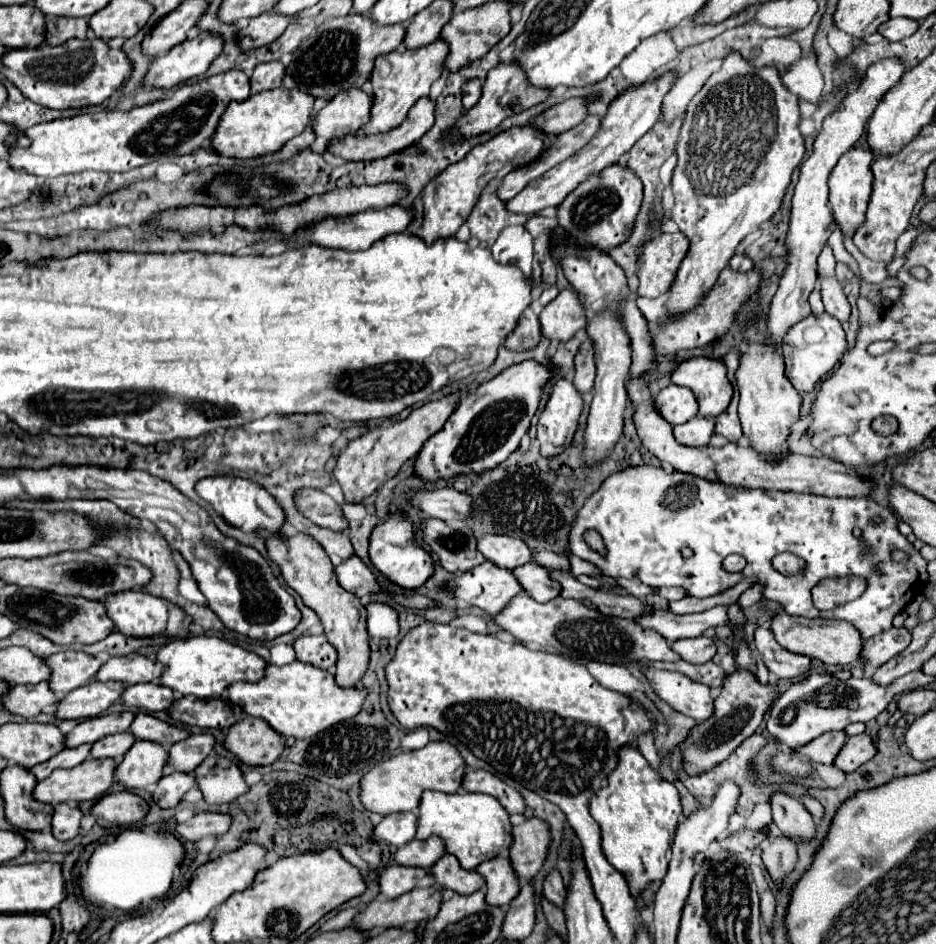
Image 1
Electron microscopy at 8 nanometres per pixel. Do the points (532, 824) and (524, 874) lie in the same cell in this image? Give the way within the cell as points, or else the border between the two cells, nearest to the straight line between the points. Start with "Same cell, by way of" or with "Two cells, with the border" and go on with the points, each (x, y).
Same cell, by way of (535, 865)

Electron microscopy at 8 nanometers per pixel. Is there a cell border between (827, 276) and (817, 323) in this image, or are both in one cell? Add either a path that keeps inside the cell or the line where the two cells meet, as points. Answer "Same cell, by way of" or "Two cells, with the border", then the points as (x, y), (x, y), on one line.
Two cells, with the border (825, 311), (828, 312), (828, 314), (834, 316), (835, 319), (838, 319), (841, 323)

